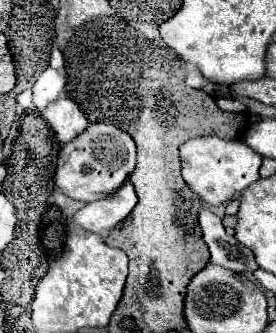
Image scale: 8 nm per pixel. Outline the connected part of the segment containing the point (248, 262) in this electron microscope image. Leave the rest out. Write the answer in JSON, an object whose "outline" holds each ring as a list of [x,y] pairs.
{"outline":[[[202,209],[198,219],[200,219],[202,237],[210,249],[212,263],[222,265],[234,273],[254,273],[258,269],[252,251],[224,231],[220,217]]]}

